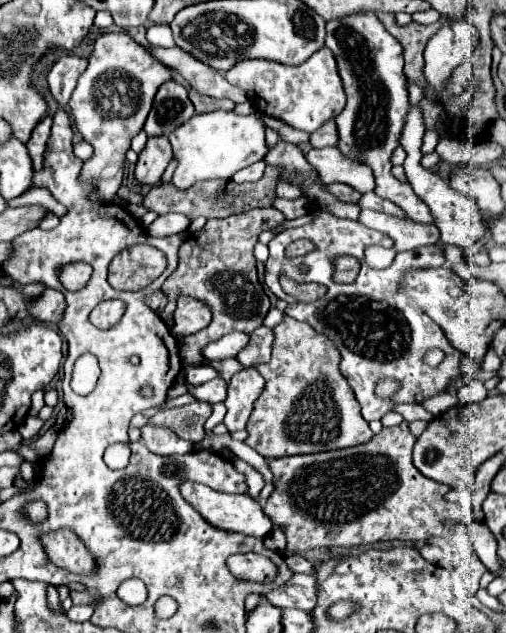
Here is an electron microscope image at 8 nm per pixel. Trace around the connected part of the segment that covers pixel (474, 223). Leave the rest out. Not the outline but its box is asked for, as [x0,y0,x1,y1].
[401,105,485,249]

